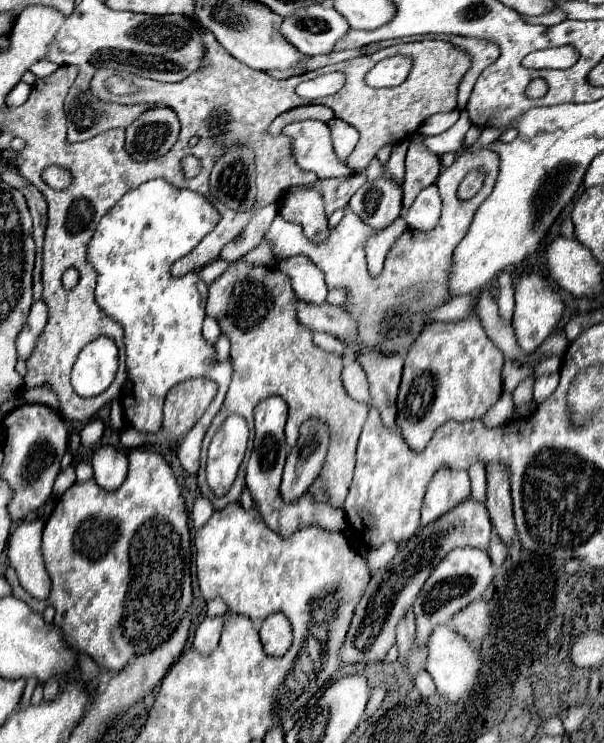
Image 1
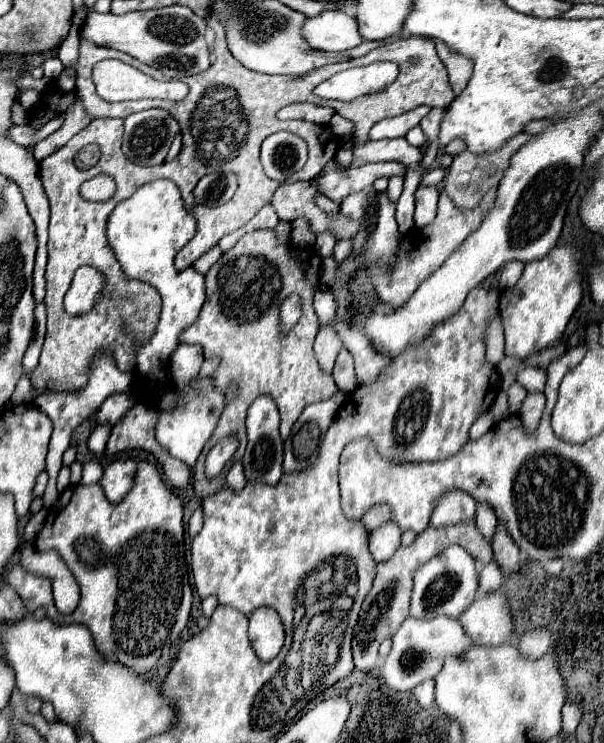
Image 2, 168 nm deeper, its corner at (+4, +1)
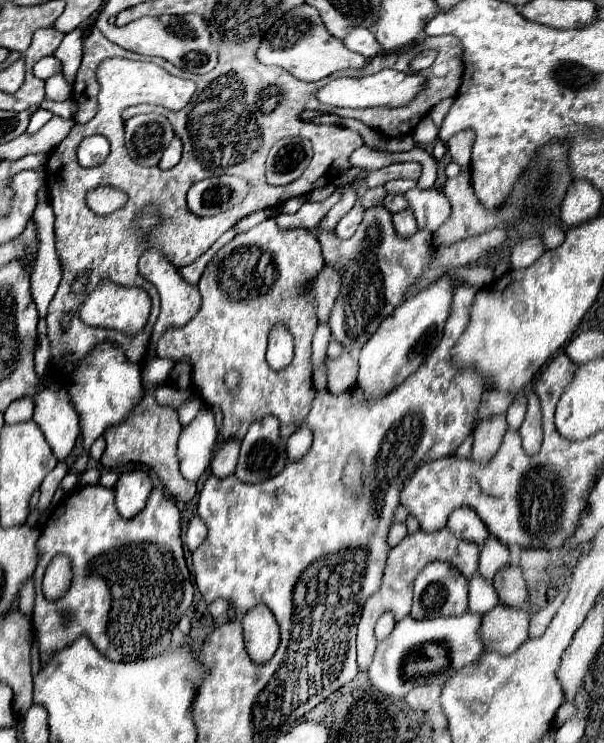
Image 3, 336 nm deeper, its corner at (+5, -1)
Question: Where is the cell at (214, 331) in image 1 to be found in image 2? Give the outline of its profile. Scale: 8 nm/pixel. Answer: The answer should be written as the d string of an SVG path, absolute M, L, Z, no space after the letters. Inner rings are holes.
M187 343L179 345L177 351L171 355L171 365L169 365L173 383L175 385L183 385L189 379L197 377L203 359L205 359L203 357L203 347L187 345Z

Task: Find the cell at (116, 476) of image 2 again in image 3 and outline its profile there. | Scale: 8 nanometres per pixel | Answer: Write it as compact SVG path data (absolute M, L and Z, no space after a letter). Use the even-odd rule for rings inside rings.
M142 471L122 473L116 483L116 507L124 519L136 517L152 493L152 481Z

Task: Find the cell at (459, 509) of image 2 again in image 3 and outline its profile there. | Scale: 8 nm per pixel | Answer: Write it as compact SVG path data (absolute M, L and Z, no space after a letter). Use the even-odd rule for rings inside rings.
M460 507L458 511L454 511L448 519L448 529L454 531L454 535L460 535L462 539L478 545L482 545L488 539L486 525L470 507Z

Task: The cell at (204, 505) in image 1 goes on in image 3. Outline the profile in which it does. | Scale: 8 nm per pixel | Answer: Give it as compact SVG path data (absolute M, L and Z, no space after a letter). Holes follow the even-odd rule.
M192 517L190 525L188 525L188 531L186 531L186 545L190 547L190 551L196 551L198 545L206 539L206 525L202 523L200 517Z

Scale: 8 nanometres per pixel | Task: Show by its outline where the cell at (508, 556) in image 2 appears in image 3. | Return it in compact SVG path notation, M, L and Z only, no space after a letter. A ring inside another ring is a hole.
M518 565L506 567L506 571L502 571L502 575L498 575L498 579L494 579L494 587L496 587L498 599L502 605L520 609L528 603L524 575L522 575L522 569Z

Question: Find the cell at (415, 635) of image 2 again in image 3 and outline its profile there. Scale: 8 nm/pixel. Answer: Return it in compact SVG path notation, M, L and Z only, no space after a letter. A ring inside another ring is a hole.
M464 613L458 617L436 617L436 619L412 619L410 615L396 621L392 633L378 643L376 653L374 653L374 661L368 669L368 679L370 683L380 689L382 693L396 697L396 699L404 699L404 695L416 687L416 685L424 685L424 683L438 683L444 685L446 679L450 679L454 673L458 673L462 667L476 663L482 653L484 653L484 641L480 639L480 625L482 625L482 615L474 615L474 613ZM428 643L440 643L446 647L446 659L448 665L440 671L434 673L422 673L420 669L412 669L410 663L412 661L420 661L424 659L424 647Z

